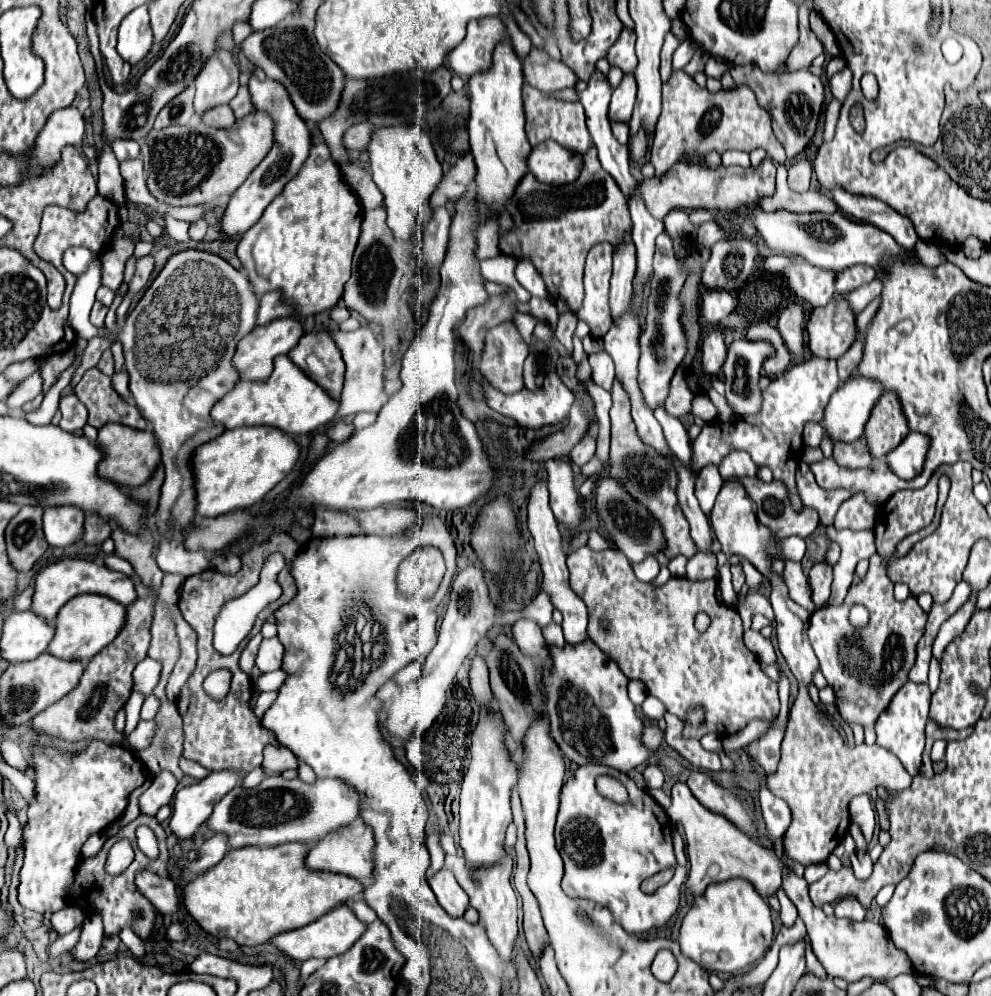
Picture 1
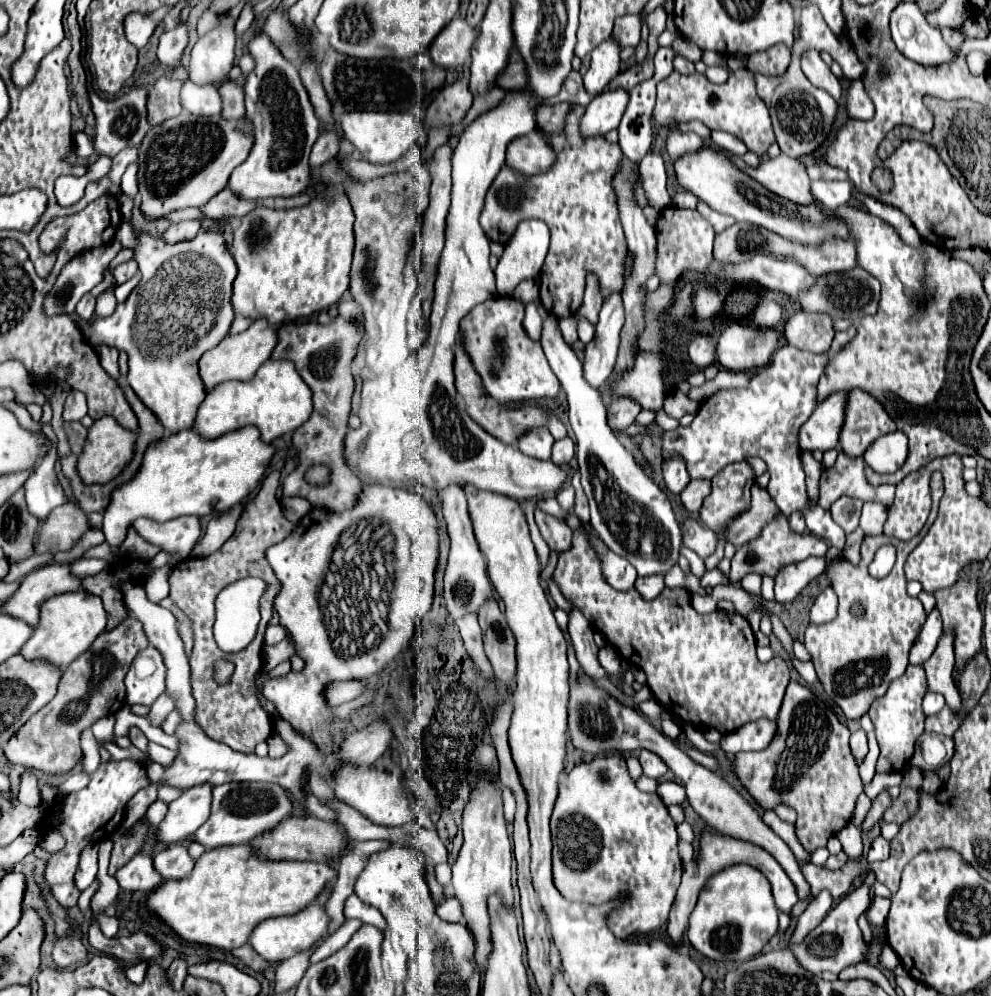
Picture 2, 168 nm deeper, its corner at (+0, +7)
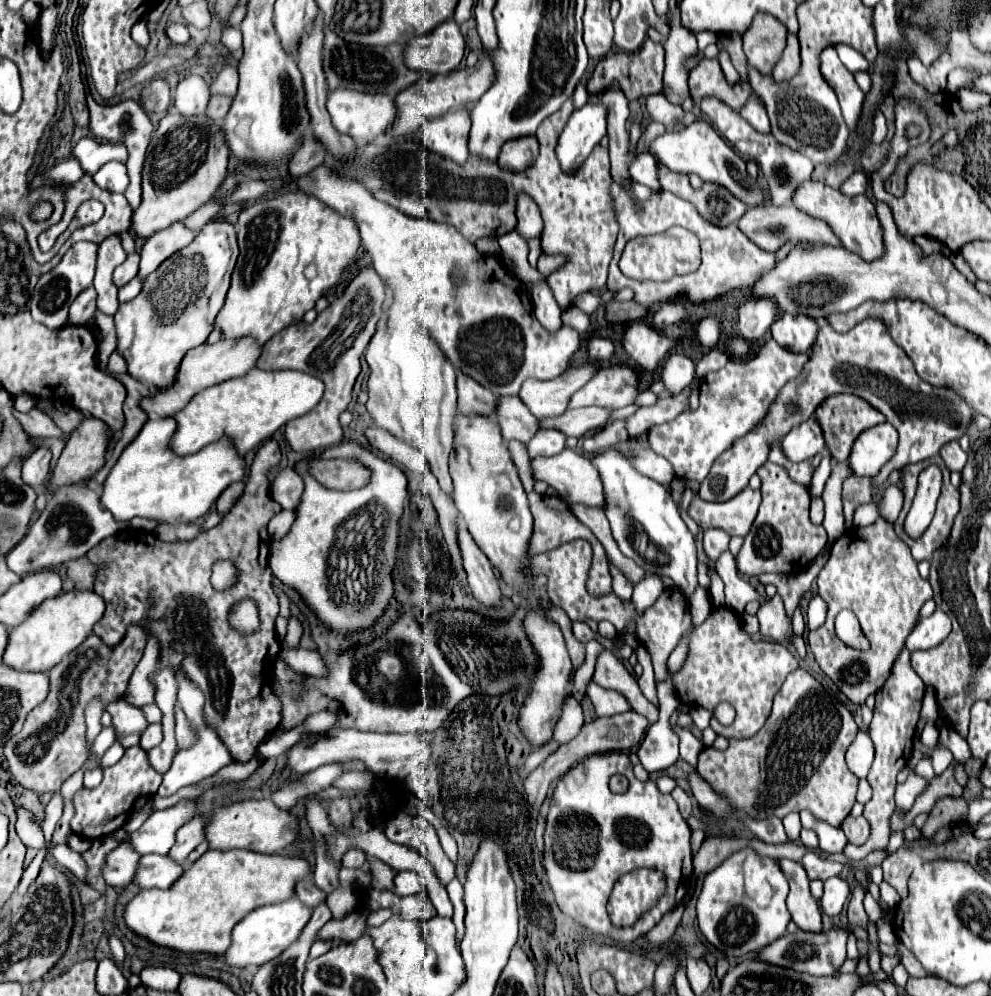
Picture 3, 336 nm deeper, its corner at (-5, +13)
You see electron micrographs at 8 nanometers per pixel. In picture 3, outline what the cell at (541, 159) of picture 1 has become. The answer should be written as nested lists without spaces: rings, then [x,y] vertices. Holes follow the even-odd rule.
[[[520,136],[520,140],[508,140],[500,150],[500,160],[496,164],[510,172],[520,172],[532,166],[534,158],[538,156],[538,140],[536,136]]]

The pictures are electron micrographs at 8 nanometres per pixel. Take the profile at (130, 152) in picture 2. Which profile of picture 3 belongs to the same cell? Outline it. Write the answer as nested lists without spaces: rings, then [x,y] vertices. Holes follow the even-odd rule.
[[[110,160],[106,162],[94,176],[94,182],[108,190],[108,192],[120,192],[124,194],[126,192],[126,186],[130,182],[128,178],[128,170],[126,170],[126,164],[120,162],[120,160]]]

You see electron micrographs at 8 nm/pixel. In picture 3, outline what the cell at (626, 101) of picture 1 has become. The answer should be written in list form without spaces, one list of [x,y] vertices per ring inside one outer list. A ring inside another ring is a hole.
[[[588,102],[580,110],[574,110],[556,144],[560,168],[568,174],[576,172],[604,136],[606,106],[602,102]]]

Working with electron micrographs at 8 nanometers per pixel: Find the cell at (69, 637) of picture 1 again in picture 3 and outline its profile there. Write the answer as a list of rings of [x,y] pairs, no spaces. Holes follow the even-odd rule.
[[[70,590],[56,598],[44,600],[40,608],[36,608],[24,624],[10,630],[8,648],[4,650],[2,664],[18,670],[32,670],[32,672],[48,672],[56,666],[68,652],[78,648],[86,636],[92,632],[96,620],[104,614],[104,600],[96,592],[86,590]]]

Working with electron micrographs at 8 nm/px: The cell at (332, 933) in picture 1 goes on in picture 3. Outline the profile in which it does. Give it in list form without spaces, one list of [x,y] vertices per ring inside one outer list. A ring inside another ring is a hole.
[[[290,898],[280,904],[272,906],[260,906],[252,910],[236,928],[232,930],[232,944],[224,952],[224,962],[232,968],[250,968],[250,966],[260,966],[272,958],[276,958],[286,946],[290,946],[310,920],[312,910],[300,904],[296,898]]]

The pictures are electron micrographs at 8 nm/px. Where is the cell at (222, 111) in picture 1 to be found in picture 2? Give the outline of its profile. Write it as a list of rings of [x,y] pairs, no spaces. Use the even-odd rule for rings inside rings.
[[[189,80],[183,84],[181,104],[197,116],[213,116],[223,110],[223,100],[219,98],[219,90],[215,86],[197,86]]]

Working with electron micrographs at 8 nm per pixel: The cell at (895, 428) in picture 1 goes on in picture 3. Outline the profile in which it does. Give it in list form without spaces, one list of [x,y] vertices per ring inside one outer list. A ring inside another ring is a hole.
[[[834,394],[828,400],[824,400],[816,412],[814,418],[818,420],[822,432],[824,432],[824,440],[826,440],[826,448],[832,456],[834,462],[846,462],[850,448],[854,444],[854,440],[858,438],[858,434],[866,428],[872,428],[876,424],[886,422],[884,416],[880,416],[880,412],[876,408],[872,408],[868,402],[864,402],[862,398],[854,396],[854,394]]]

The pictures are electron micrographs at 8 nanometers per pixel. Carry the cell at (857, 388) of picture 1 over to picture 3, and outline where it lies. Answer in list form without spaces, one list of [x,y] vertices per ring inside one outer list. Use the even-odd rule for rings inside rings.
[[[814,418],[802,422],[798,428],[792,428],[780,442],[784,448],[786,460],[804,462],[824,450],[824,438],[818,422]]]

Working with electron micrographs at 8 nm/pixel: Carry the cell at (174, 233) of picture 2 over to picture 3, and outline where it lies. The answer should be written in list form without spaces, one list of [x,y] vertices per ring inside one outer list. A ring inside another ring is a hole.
[[[176,222],[164,232],[158,232],[156,236],[148,238],[146,244],[140,250],[140,270],[138,278],[144,282],[148,274],[152,274],[168,256],[180,252],[180,248],[186,248],[194,240],[194,232],[188,230],[184,224]]]

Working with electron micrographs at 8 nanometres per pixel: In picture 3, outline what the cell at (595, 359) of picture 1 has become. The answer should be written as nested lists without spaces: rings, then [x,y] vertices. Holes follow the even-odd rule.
[[[584,364],[582,368],[564,370],[556,380],[526,380],[518,396],[536,418],[560,416],[568,408],[568,400],[576,388],[586,384],[594,372],[598,372],[598,366]]]

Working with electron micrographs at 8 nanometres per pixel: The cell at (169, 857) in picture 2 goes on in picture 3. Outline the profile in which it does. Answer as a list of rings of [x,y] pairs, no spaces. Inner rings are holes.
[[[148,854],[138,860],[136,876],[132,878],[132,884],[140,890],[170,888],[180,878],[182,872],[184,872],[184,866],[176,864],[172,858]]]

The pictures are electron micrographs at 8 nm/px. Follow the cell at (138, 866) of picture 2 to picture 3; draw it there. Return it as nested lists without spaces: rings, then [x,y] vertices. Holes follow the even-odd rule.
[[[120,844],[106,854],[106,862],[102,866],[102,878],[110,886],[118,886],[118,888],[128,886],[134,878],[138,860],[140,860],[140,854],[136,856],[136,852],[128,844]]]

